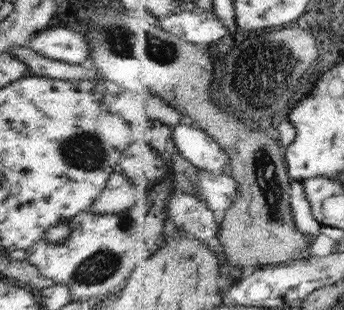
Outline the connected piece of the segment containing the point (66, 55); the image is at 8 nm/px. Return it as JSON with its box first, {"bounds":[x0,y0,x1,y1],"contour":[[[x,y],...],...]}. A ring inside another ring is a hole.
{"bounds":[29,27,90,64],"contour":[[[65,27],[42,29],[32,36],[29,46],[41,55],[68,64],[90,60],[89,43],[78,31]]]}

